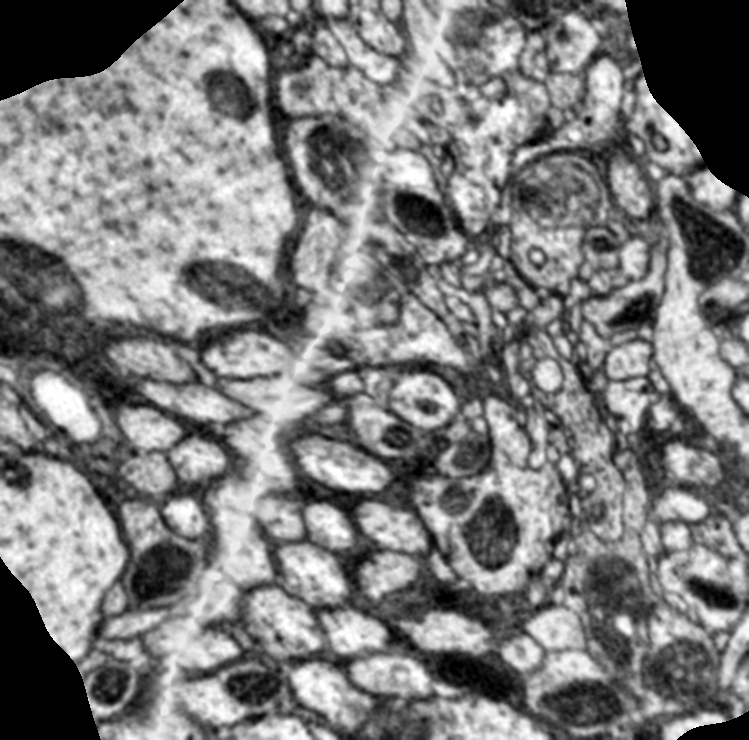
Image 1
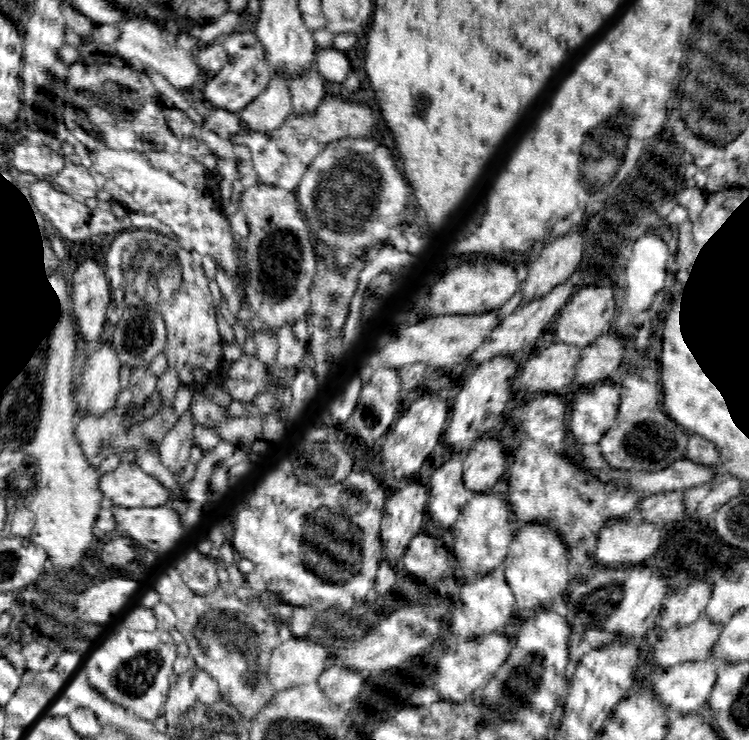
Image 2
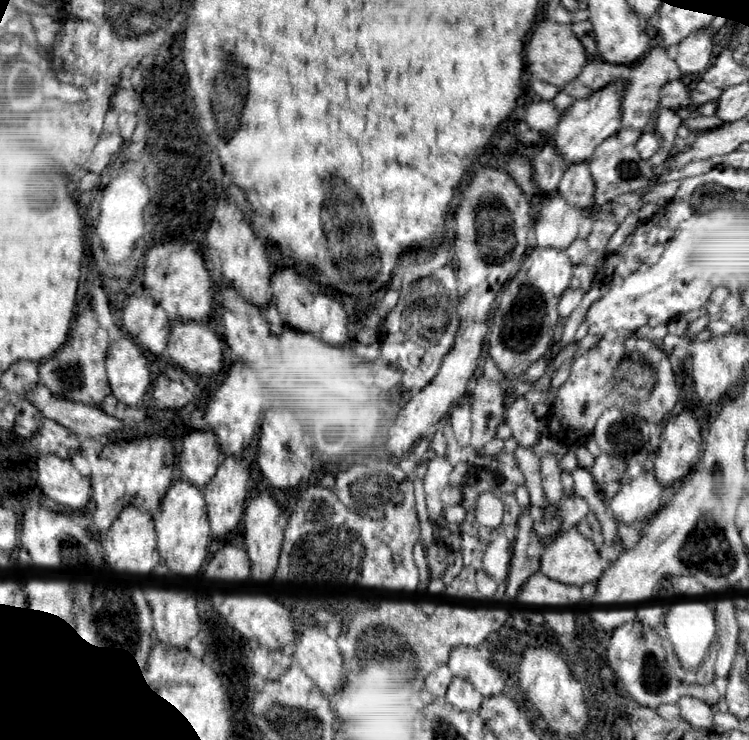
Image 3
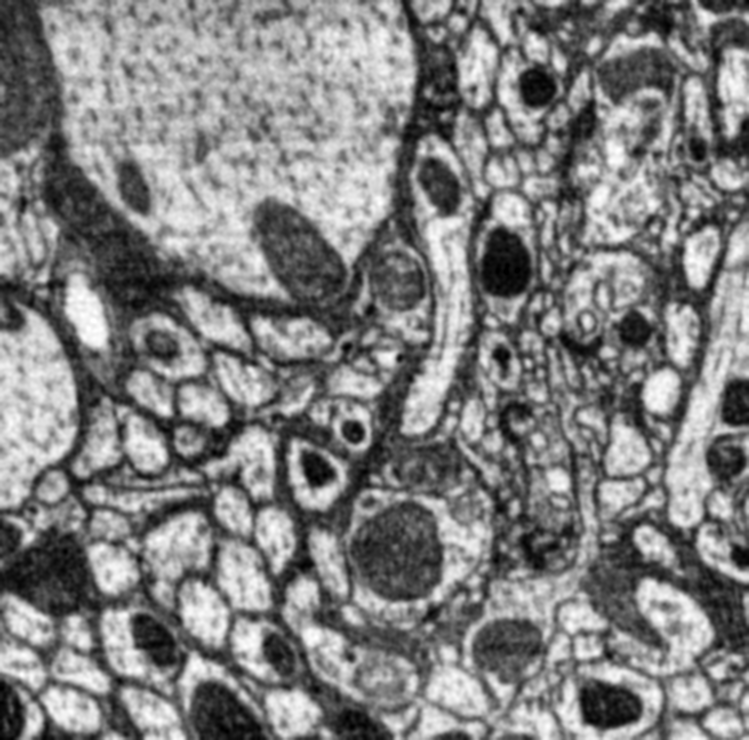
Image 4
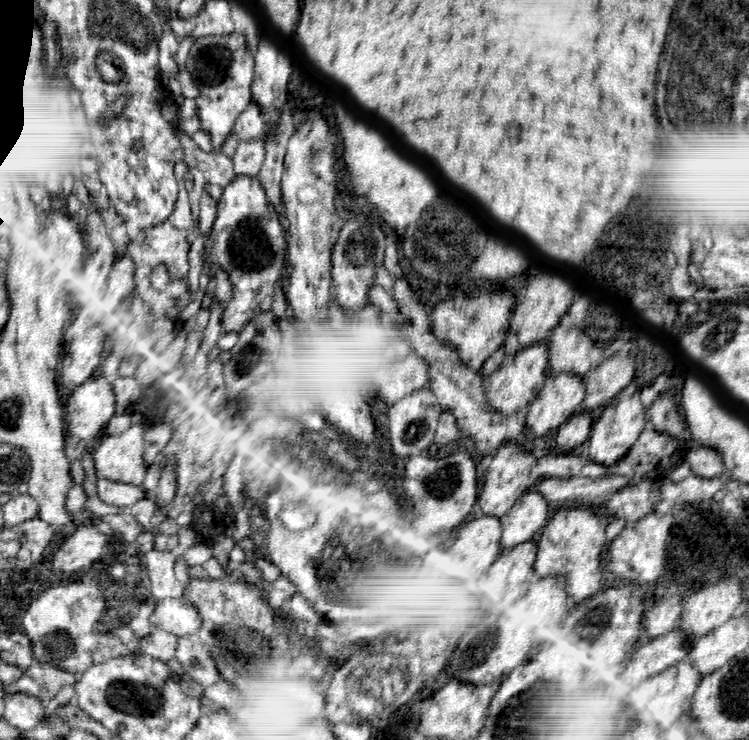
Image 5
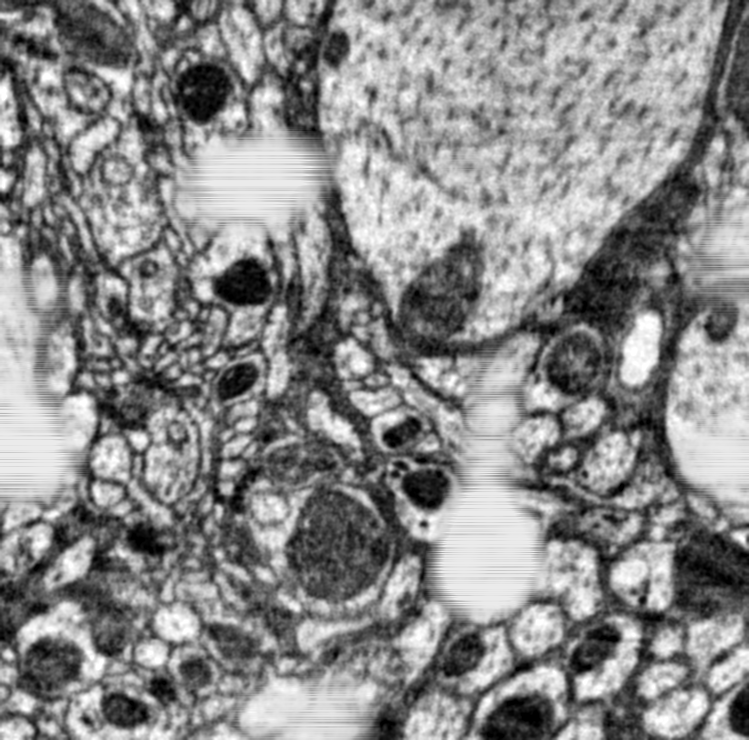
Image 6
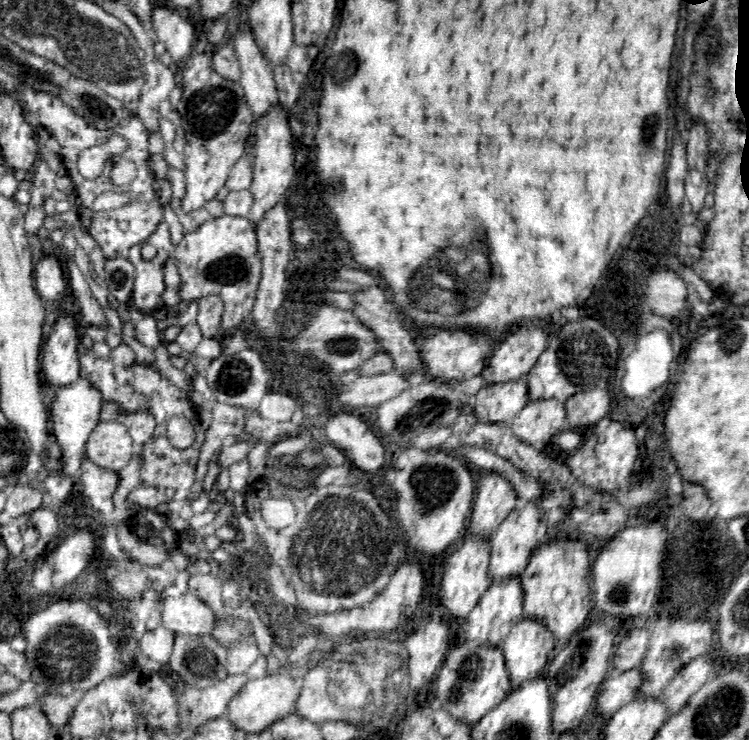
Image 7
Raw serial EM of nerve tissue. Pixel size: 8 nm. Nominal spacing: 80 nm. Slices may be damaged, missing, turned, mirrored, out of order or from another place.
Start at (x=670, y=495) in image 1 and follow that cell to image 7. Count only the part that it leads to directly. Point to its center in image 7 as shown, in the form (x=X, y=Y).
(x=187, y=615)

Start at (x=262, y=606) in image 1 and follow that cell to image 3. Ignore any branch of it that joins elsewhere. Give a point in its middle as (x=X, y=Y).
(x=131, y=557)

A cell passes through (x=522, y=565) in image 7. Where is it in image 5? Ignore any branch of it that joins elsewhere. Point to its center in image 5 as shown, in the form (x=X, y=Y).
(x=522, y=524)

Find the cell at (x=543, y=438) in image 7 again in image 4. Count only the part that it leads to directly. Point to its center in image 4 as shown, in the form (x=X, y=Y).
(x=202, y=405)

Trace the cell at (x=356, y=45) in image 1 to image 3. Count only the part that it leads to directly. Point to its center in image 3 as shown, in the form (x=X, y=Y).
(x=576, y=185)

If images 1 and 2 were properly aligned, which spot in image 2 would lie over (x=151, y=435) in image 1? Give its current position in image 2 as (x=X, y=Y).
(x=594, y=316)

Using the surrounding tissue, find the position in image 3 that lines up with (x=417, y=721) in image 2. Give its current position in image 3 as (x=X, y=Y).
(x=192, y=666)

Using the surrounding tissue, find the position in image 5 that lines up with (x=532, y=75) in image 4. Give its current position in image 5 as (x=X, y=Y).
(x=217, y=50)

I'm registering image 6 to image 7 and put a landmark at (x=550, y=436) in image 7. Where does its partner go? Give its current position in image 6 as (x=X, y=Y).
(x=542, y=456)

